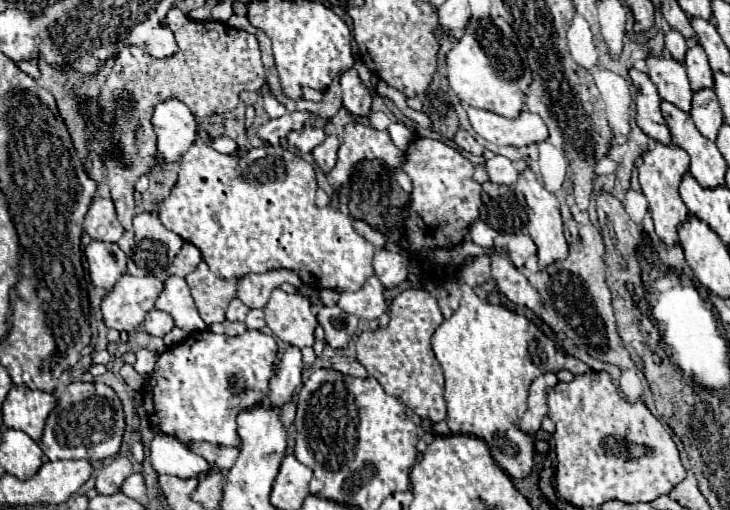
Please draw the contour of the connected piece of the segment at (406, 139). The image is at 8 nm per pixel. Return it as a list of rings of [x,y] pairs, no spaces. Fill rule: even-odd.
[[[393,122],[391,126],[389,126],[389,134],[391,134],[391,140],[393,140],[393,144],[399,148],[399,150],[407,150],[407,146],[409,146],[409,142],[413,140],[413,132],[405,126],[405,124],[401,124],[401,122]]]

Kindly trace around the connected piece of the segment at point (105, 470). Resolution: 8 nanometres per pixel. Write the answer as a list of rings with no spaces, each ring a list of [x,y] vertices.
[[[117,456],[101,468],[101,472],[95,478],[95,488],[99,494],[115,494],[121,490],[121,484],[129,474],[133,474],[129,458]]]

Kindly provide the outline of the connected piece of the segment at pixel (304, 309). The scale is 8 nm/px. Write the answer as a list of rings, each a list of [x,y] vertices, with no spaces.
[[[275,288],[263,312],[267,326],[277,338],[299,348],[313,346],[317,318],[311,312],[311,300],[307,294],[287,294],[281,288]]]

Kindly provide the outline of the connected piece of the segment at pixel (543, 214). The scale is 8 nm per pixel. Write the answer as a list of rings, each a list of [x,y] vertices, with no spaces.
[[[529,166],[519,172],[519,180],[517,180],[517,184],[515,184],[513,188],[515,188],[517,200],[525,206],[525,212],[527,212],[527,216],[529,216],[527,230],[529,230],[529,236],[533,238],[533,242],[537,244],[539,266],[545,268],[545,266],[551,264],[551,262],[565,260],[569,252],[567,252],[567,242],[565,242],[565,236],[563,236],[563,222],[561,222],[557,198],[555,198],[551,192],[545,190],[545,186],[535,178],[535,174],[531,172]]]

